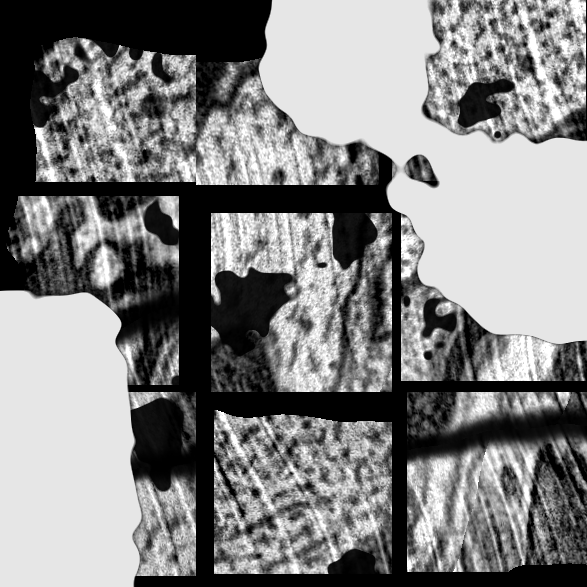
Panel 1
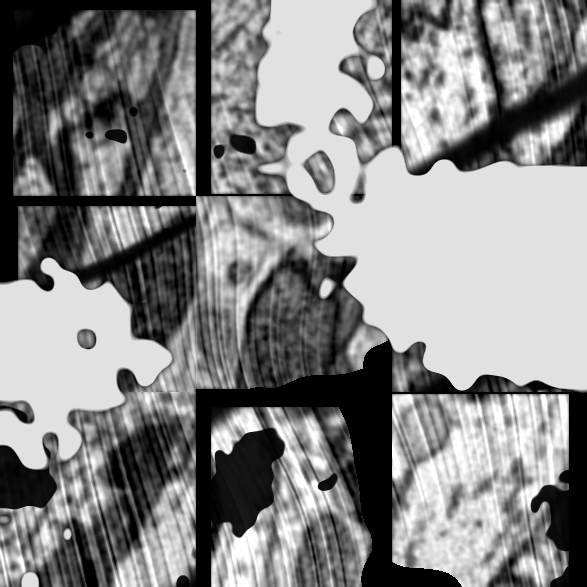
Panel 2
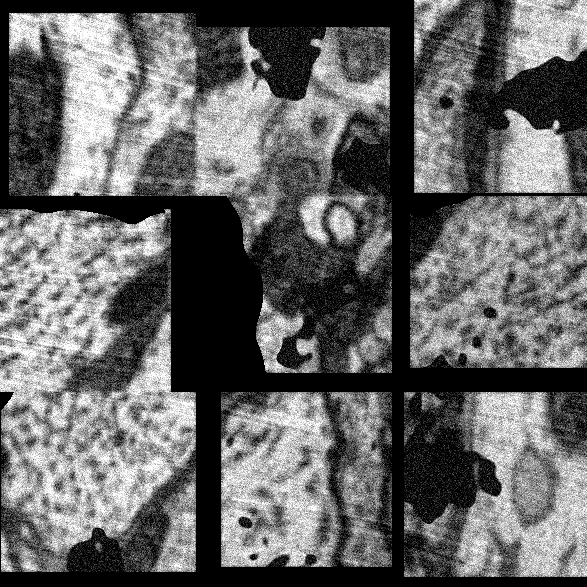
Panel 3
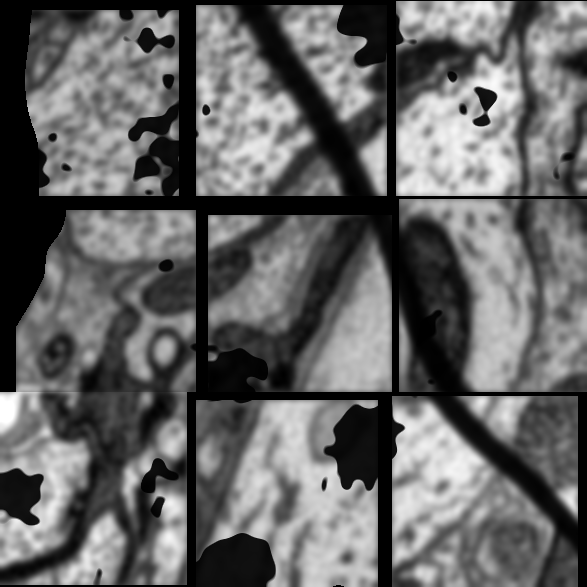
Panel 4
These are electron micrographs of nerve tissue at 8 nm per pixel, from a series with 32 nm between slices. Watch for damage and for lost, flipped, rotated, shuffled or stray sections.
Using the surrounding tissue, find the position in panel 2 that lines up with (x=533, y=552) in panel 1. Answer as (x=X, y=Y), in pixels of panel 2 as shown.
(x=250, y=337)

